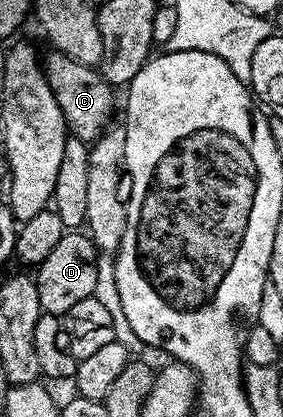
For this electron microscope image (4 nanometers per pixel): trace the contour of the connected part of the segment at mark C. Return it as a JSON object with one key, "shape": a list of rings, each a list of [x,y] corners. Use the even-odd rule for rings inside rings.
{"shape":[[[52,49],[49,52],[44,59],[45,79],[54,93],[54,99],[58,101],[58,107],[62,109],[64,124],[68,126],[71,138],[80,139],[83,143],[91,145],[100,135],[103,135],[105,129],[113,122],[112,94],[114,94],[114,89],[110,83],[101,78],[97,68],[84,66],[61,51]]]}

